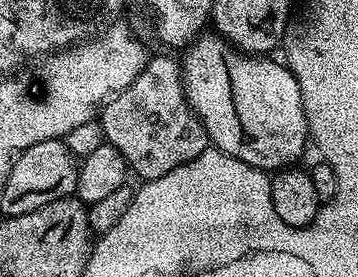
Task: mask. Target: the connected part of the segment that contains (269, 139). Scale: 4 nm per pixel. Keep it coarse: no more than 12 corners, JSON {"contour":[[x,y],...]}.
{"contour":[[218,35],[181,57],[208,142],[278,171],[309,149],[286,64]]}

